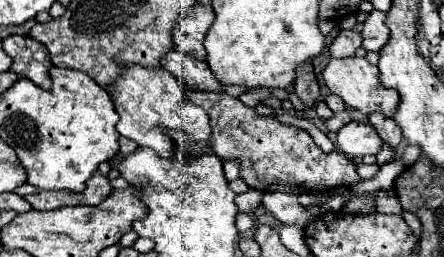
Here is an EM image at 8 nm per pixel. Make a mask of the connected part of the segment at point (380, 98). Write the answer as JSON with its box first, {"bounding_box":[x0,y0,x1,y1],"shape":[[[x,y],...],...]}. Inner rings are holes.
{"bounding_box":[323,58,399,118],"shape":[[[341,58],[341,60],[331,60],[323,72],[323,80],[327,84],[327,88],[331,90],[331,94],[337,94],[339,98],[343,98],[347,108],[359,110],[361,114],[369,116],[373,112],[379,112],[387,118],[393,118],[397,106],[399,106],[399,92],[381,86],[379,82],[379,70],[377,66],[369,64],[365,58]]]}

